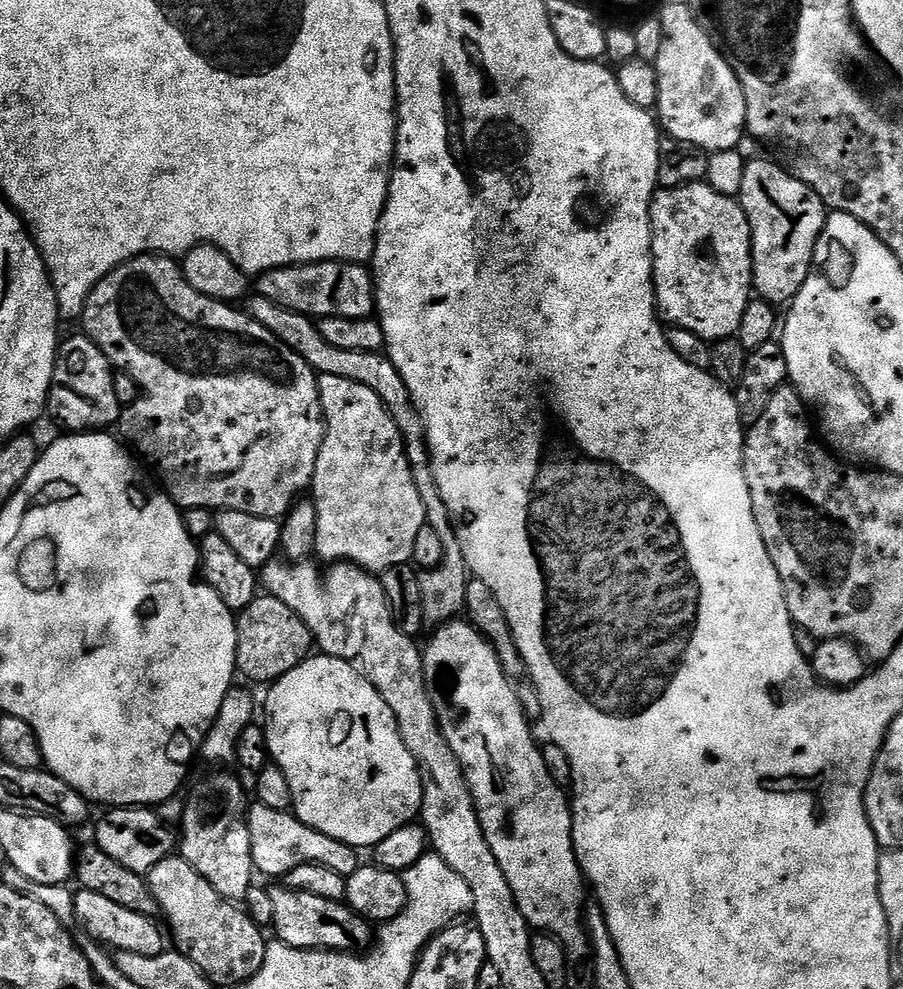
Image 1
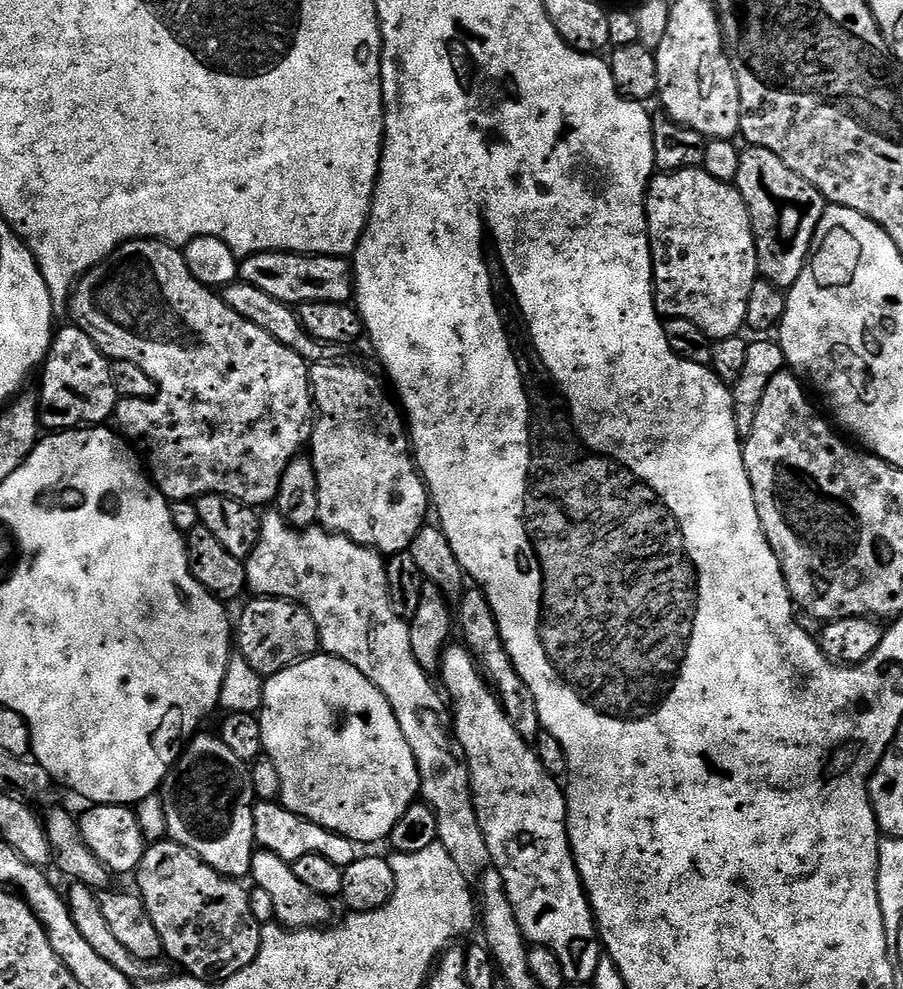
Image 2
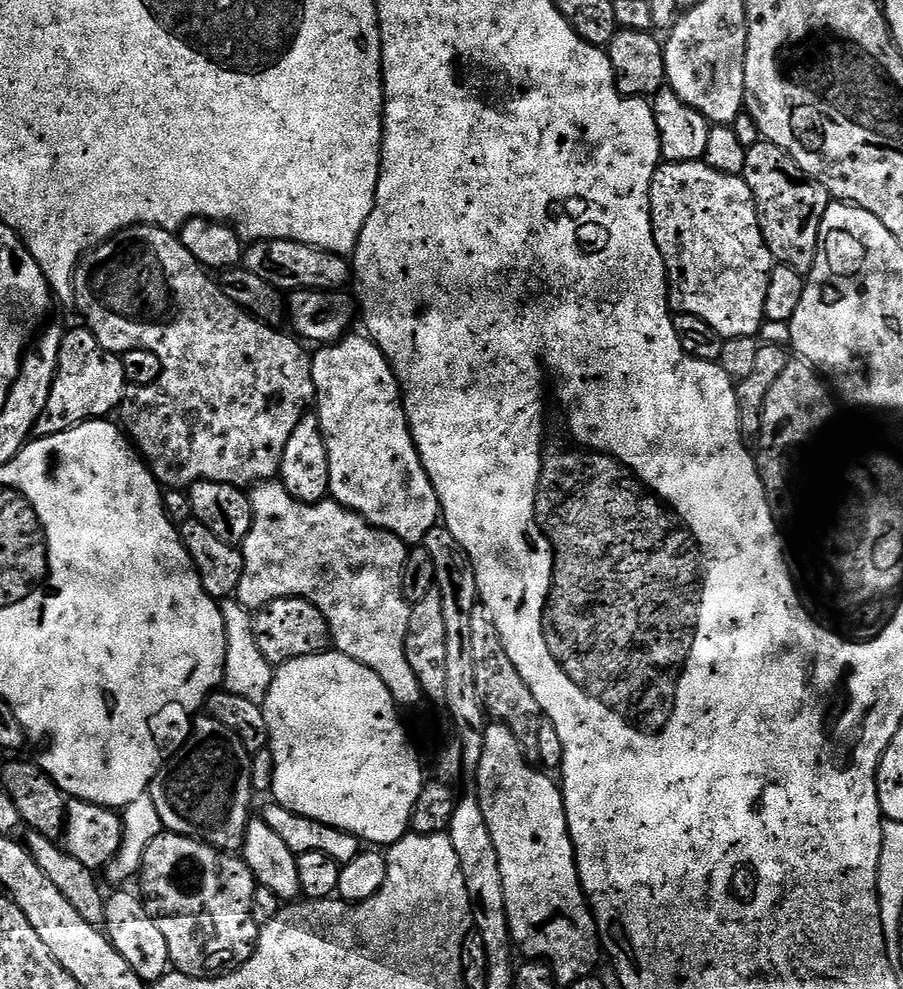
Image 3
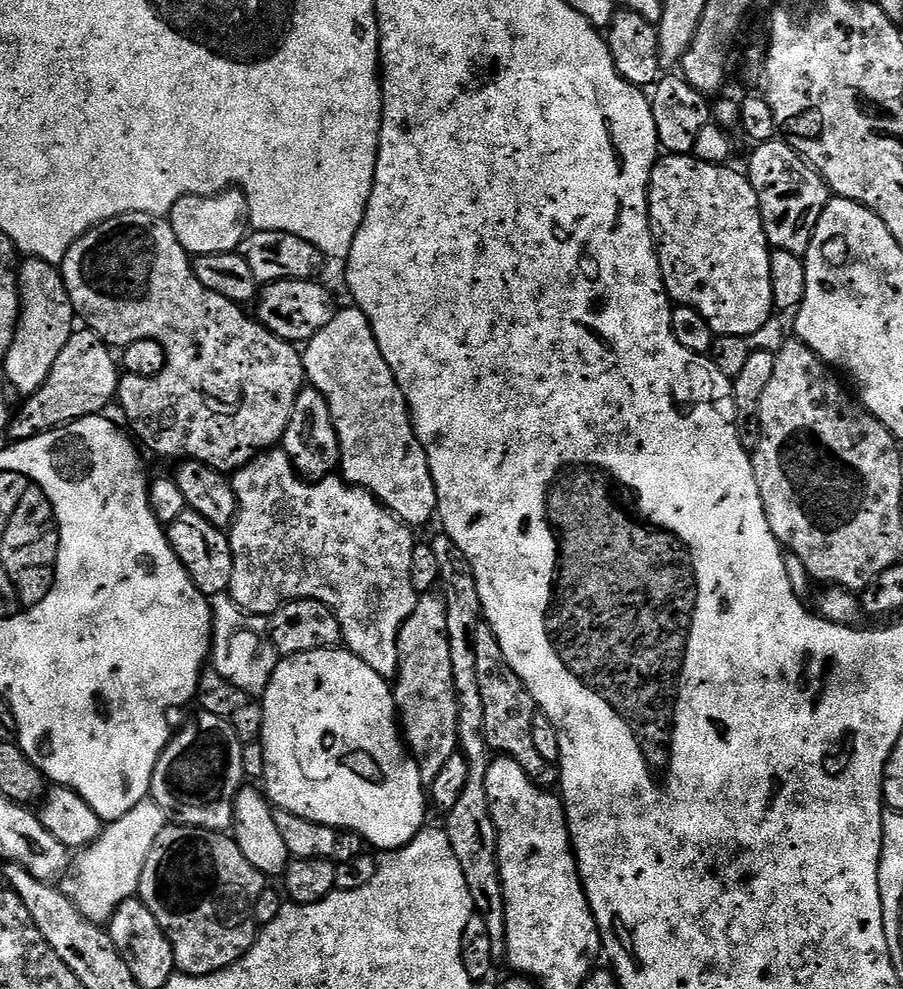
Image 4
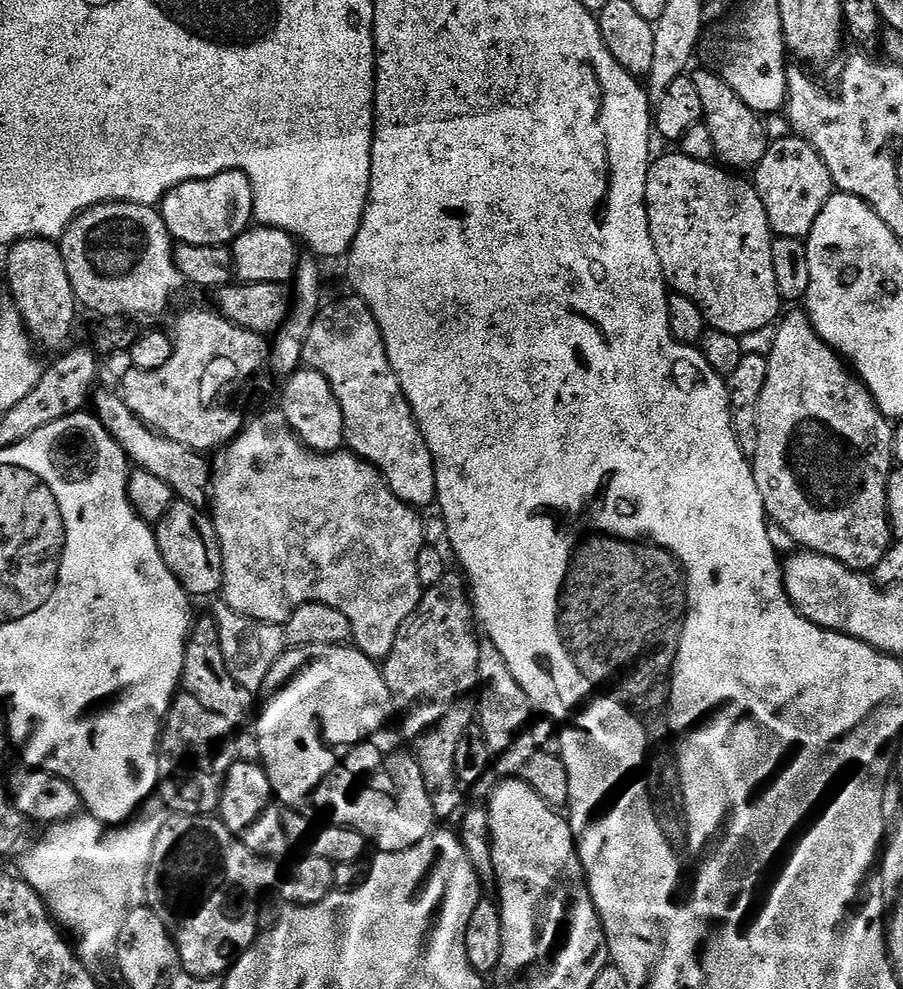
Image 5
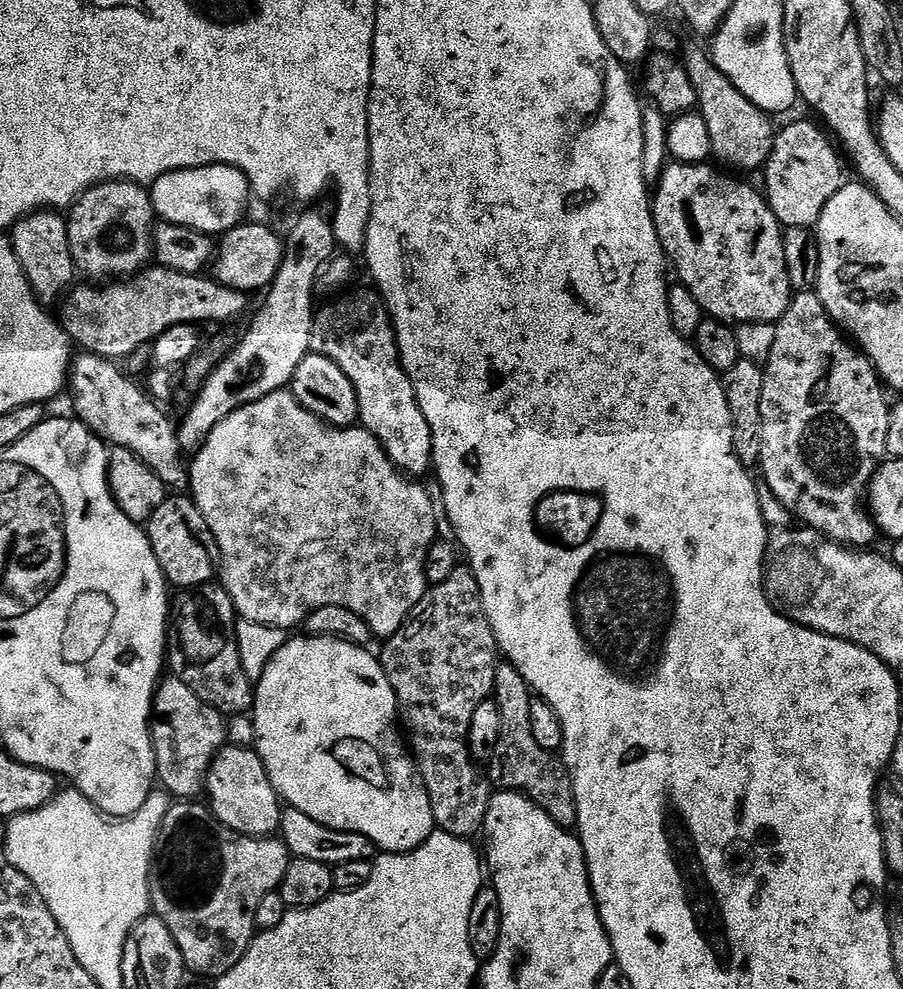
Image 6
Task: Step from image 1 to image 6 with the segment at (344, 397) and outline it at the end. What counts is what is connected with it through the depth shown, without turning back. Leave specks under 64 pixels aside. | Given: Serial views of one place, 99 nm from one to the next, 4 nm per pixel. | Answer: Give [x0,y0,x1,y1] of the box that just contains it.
[309,292,432,478]

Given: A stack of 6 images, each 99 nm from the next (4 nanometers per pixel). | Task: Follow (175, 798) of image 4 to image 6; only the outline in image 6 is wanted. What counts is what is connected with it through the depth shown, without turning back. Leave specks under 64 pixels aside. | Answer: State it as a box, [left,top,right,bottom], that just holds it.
[152,674,228,802]

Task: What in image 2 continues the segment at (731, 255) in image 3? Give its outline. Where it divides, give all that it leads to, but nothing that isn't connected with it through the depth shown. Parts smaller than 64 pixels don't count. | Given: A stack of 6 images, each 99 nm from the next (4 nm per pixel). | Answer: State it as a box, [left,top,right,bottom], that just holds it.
[646,167,758,341]

